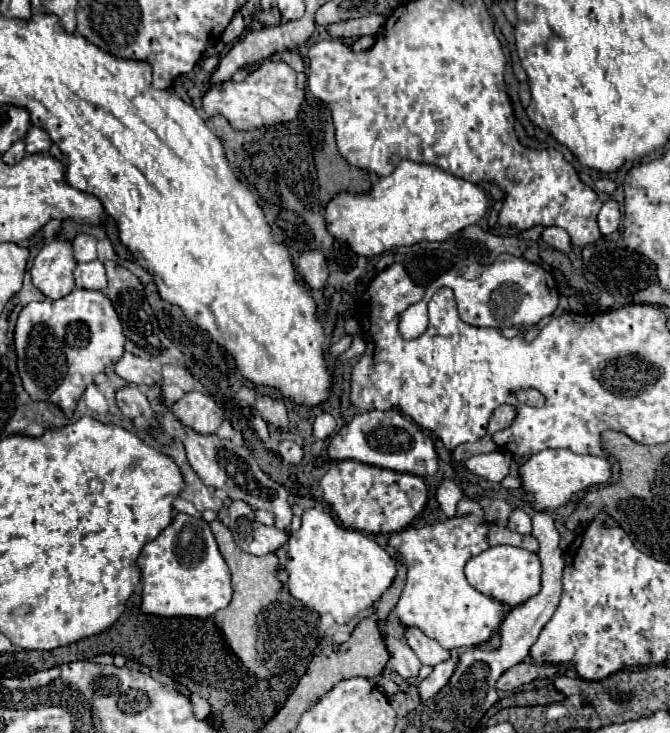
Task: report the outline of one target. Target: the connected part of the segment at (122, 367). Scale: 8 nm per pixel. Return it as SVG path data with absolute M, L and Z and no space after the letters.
M125 352L119 362L115 362L115 372L129 384L145 384L145 386L161 386L163 376L157 372L149 360L139 358L135 354Z

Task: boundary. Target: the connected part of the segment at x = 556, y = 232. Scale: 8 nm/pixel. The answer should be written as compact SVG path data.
M551 226L551 228L547 228L547 230L543 232L541 238L543 238L551 248L555 248L555 250L559 250L559 252L563 252L563 254L569 254L569 252L573 250L571 238L569 238L569 234L567 234L563 228Z

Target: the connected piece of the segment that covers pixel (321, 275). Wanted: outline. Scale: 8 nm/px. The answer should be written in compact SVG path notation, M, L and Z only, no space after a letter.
M315 248L315 250L305 250L299 260L297 260L297 268L301 272L301 276L305 278L305 282L313 288L319 290L327 284L327 276L329 276L329 264L325 254Z

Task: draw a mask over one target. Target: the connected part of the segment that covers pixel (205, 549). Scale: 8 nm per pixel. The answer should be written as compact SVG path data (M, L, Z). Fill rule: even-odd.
M177 514L169 528L153 542L145 544L137 560L143 576L143 604L145 614L157 616L193 616L209 618L231 602L231 572L223 560L217 542L205 520L187 514Z

